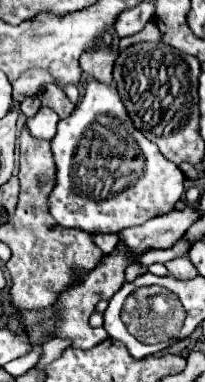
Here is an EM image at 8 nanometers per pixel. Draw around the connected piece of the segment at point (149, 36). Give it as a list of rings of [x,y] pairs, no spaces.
[[[148,22],[142,32],[134,34],[134,36],[128,36],[128,38],[122,38],[120,40],[120,50],[126,48],[126,46],[130,46],[130,44],[136,44],[136,42],[158,42],[158,40],[160,40],[160,32],[158,32],[156,24]]]

